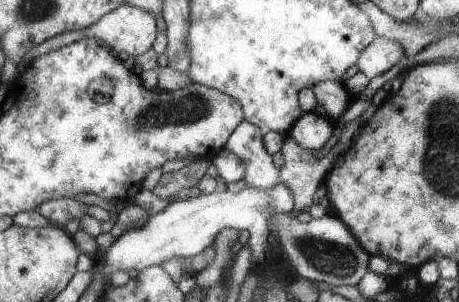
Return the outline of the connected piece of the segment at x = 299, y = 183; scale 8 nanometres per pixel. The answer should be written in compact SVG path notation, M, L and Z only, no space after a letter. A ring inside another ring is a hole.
M288 135L280 153L285 164L280 170L279 181L293 194L292 211L308 211L314 204L315 196L321 194L327 174L341 157L341 144L337 143L327 156L319 160Z

